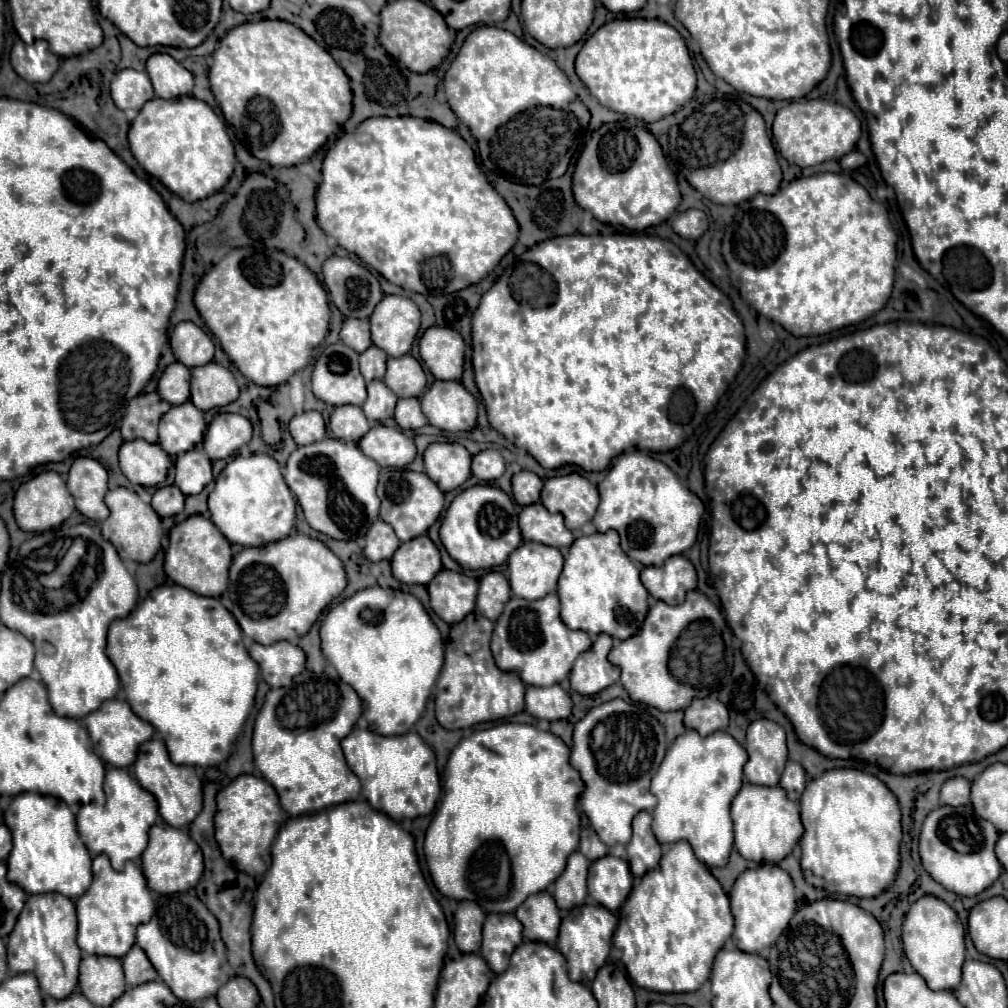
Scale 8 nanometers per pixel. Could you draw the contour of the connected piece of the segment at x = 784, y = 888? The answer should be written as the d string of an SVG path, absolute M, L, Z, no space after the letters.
M760 865L756 869L746 869L734 883L730 893L730 907L736 919L732 941L740 951L760 953L764 947L776 943L784 927L796 913L796 897L792 877L778 865Z

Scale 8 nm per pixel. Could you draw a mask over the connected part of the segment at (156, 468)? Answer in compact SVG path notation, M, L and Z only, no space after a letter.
M144 439L126 441L120 447L120 469L134 485L154 487L162 483L170 465L172 461L160 445L152 445Z

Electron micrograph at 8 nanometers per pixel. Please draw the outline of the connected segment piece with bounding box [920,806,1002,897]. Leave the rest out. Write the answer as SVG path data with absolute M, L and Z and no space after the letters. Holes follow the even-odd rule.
M944 806L928 813L928 817L924 819L922 823L922 829L920 829L920 857L922 857L922 865L924 869L930 873L930 877L934 881L938 881L942 887L946 887L948 891L954 891L956 895L964 895L964 897L974 897L978 893L982 893L986 887L990 887L998 875L1002 873L1002 865L1000 861L996 859L994 855L994 843L998 839L998 831L988 825L988 821L978 821L978 827L982 831L978 831L978 841L982 843L982 847L970 851L970 853L958 853L954 851L950 845L946 845L940 835L938 835L938 823L940 823L940 815L960 814L963 815L965 808L953 808ZM944 807L948 807L948 811L944 811Z

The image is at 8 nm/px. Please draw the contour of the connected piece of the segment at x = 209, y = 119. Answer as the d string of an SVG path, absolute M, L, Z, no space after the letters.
M190 95L170 101L154 97L144 103L130 125L128 143L136 161L184 201L200 201L220 191L236 165L234 145L226 133L224 121L208 103Z

